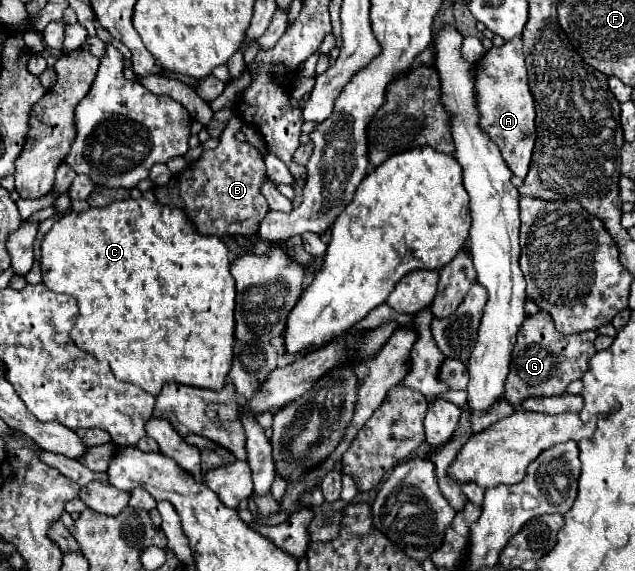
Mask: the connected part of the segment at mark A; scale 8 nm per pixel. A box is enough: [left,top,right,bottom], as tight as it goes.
[475,36,535,178]

